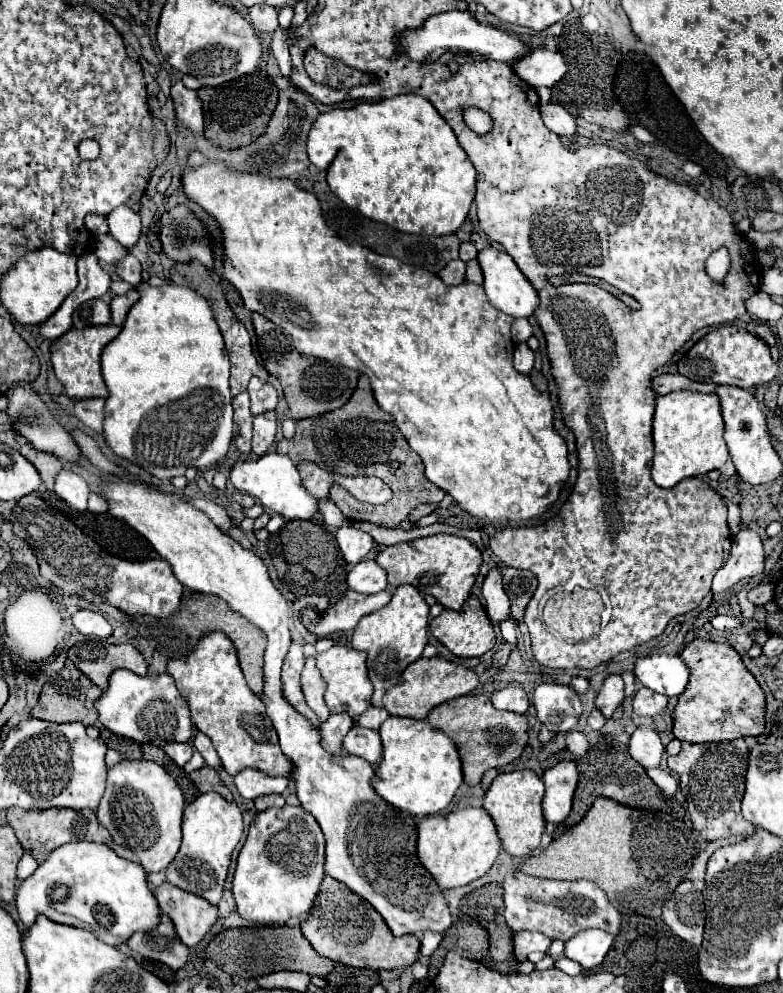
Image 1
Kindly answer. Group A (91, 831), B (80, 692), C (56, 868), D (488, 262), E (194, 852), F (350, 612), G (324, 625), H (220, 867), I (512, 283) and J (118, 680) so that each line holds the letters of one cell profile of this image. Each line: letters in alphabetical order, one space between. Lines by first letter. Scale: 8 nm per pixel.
A
B
C
D I
E H
F G
J

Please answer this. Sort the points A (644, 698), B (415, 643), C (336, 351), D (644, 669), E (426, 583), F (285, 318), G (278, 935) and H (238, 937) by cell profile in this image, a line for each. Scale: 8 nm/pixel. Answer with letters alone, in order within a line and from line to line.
A
B
C F
D
E
G H

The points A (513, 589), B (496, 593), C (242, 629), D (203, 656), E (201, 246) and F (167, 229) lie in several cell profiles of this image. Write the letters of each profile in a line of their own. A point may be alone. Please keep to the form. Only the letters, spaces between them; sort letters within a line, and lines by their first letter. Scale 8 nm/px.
A
B
C
D
E F

